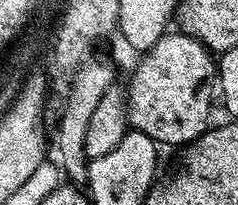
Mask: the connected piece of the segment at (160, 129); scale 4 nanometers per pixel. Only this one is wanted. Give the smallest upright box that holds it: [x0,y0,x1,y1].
[127,29,217,147]

